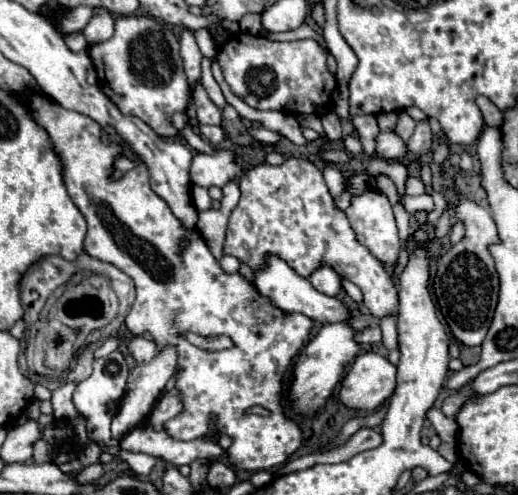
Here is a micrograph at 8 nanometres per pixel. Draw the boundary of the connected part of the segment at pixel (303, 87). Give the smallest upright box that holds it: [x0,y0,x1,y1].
[218,32,336,116]

